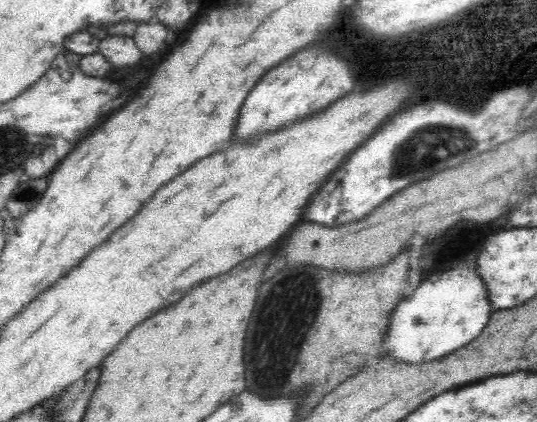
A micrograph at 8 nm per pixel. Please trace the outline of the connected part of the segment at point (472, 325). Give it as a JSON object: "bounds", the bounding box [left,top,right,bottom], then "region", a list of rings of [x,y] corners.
{"bounds":[383,264,491,364],"region":[[[461,264],[449,272],[433,274],[413,291],[411,296],[404,298],[391,312],[389,317],[390,325],[386,332],[386,339],[383,344],[383,353],[390,354],[397,360],[409,364],[429,362],[462,348],[469,344],[473,338],[479,336],[479,332],[485,328],[491,305],[485,293],[485,285],[477,274],[477,264]]]}

